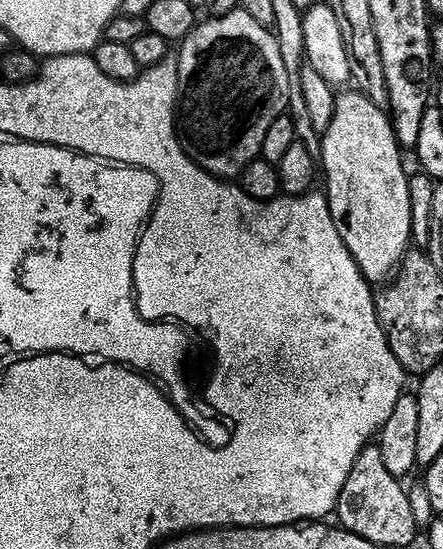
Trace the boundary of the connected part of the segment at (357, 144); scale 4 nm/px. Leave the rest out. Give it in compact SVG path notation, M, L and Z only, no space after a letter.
M356 90L350 92L342 91L338 95L335 102L335 118L331 122L331 126L321 136L321 154L319 157L320 167L323 169L323 184L327 189L329 198L329 209L331 210L331 218L335 218L335 226L339 229L339 238L343 238L343 242L347 242L347 250L351 250L351 258L355 258L355 262L359 266L362 276L369 281L370 285L381 286L386 283L396 273L404 260L406 252L410 251L411 241L413 240L413 219L411 218L411 194L409 193L410 177L405 176L405 164L401 161L403 149L397 143L397 135L393 133L393 122L389 119L386 109L375 106L375 102L371 102L371 98L367 98L363 93Z

